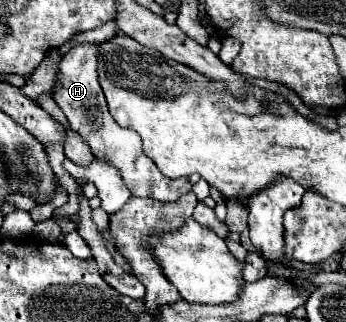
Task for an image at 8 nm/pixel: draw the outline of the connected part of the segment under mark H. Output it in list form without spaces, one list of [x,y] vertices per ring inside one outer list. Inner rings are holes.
[[[92,43],[76,45],[62,57],[62,61],[58,65],[58,75],[56,75],[52,95],[54,95],[56,105],[64,111],[64,115],[70,123],[70,129],[76,131],[88,143],[88,147],[92,149],[96,159],[102,159],[120,171],[124,185],[128,187],[128,191],[134,197],[152,197],[156,201],[170,203],[170,201],[176,201],[178,197],[182,197],[184,193],[192,191],[192,183],[186,177],[170,179],[170,177],[164,177],[162,173],[158,173],[158,167],[142,151],[140,135],[134,129],[120,127],[112,119],[106,99],[104,99],[104,93],[100,91],[100,85],[98,85],[96,45],[92,45]]]

